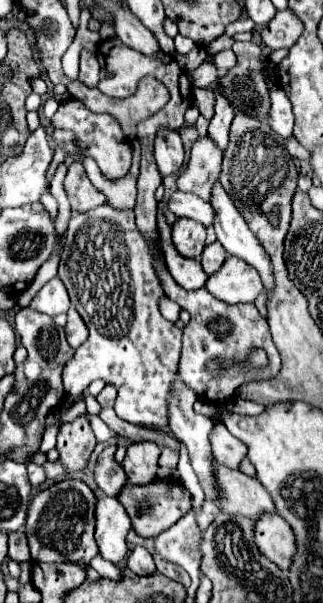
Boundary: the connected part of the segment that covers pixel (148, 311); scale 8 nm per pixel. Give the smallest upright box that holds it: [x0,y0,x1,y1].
[59,205,183,427]

